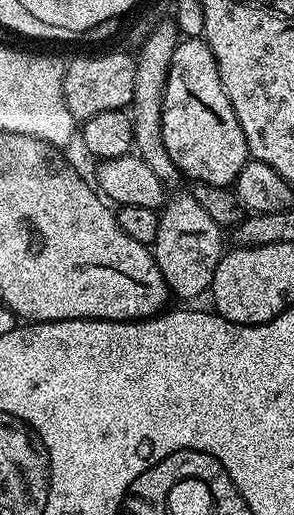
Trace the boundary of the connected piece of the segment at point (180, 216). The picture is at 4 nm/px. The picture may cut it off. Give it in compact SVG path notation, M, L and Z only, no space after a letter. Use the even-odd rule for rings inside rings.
M184 192L174 198L169 197L159 213L158 235L152 245L152 251L155 256L155 263L158 264L159 271L162 272L163 279L168 284L169 291L176 297L196 298L200 294L204 295L211 289L214 271L218 266L218 260L224 253L222 247L223 229L210 219L206 210L192 197L191 193Z

